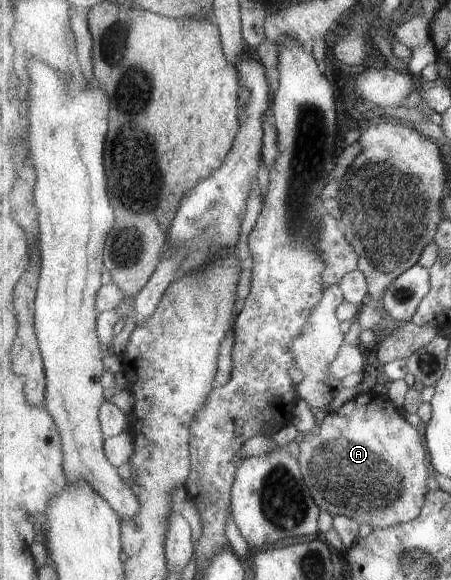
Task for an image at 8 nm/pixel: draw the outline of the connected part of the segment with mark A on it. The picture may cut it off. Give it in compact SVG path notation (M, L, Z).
M374 390L359 394L337 411L328 413L319 434L307 436L300 444L300 462L306 482L311 487L322 510L334 516L342 514L368 523L374 529L392 528L416 520L422 514L430 488L433 467L430 452L424 446L424 436L414 424L406 419L402 408L387 395L376 394Z

